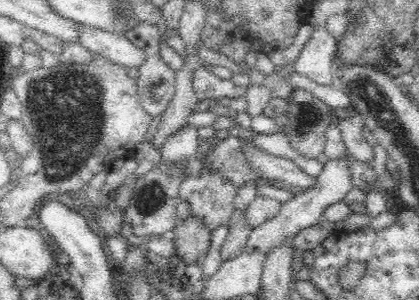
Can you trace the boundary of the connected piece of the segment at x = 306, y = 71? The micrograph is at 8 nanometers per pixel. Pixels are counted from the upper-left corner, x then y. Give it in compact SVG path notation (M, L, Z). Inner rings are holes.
M310 28L310 38L306 46L300 50L298 58L292 62L296 74L320 84L320 86L338 86L340 68L334 60L336 54L336 38L328 32L328 28Z

